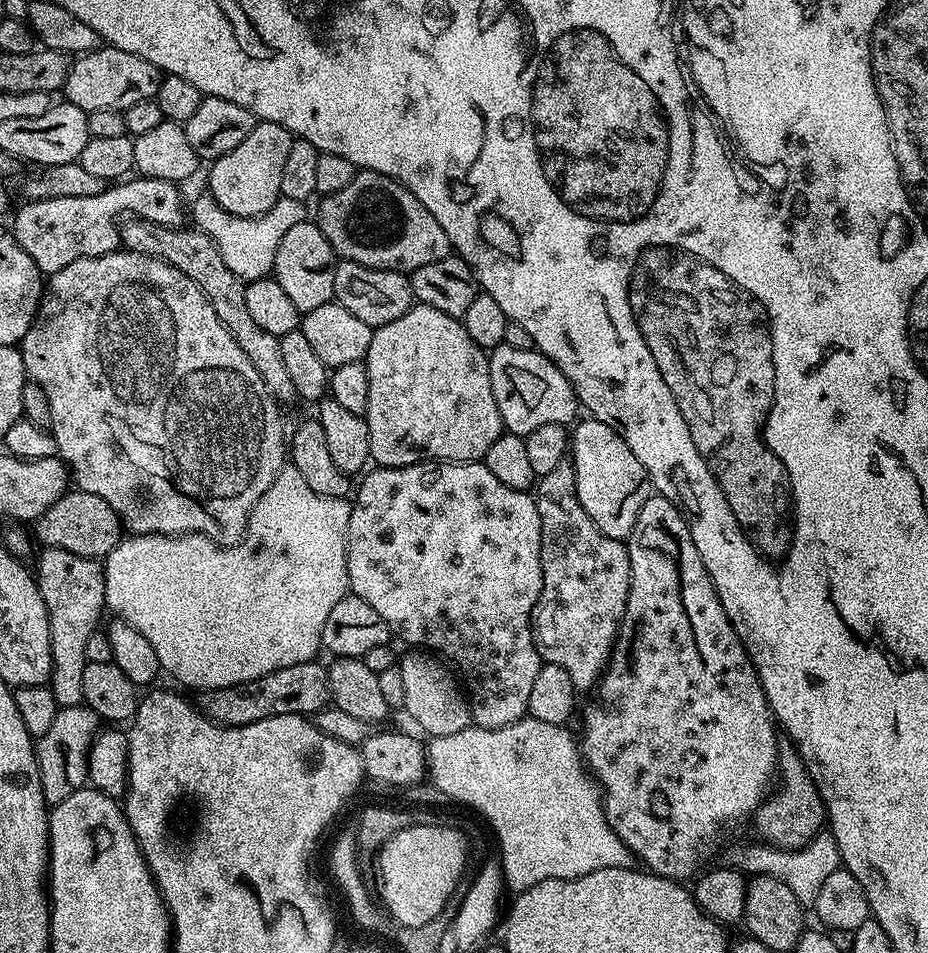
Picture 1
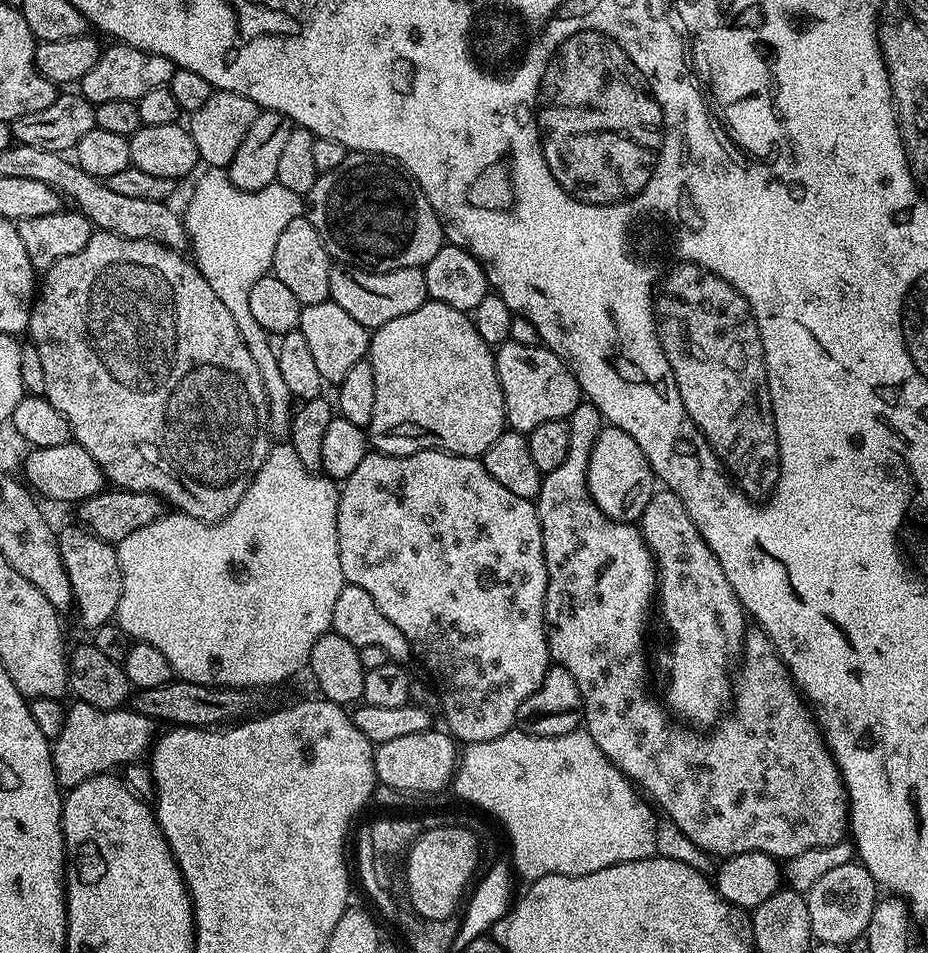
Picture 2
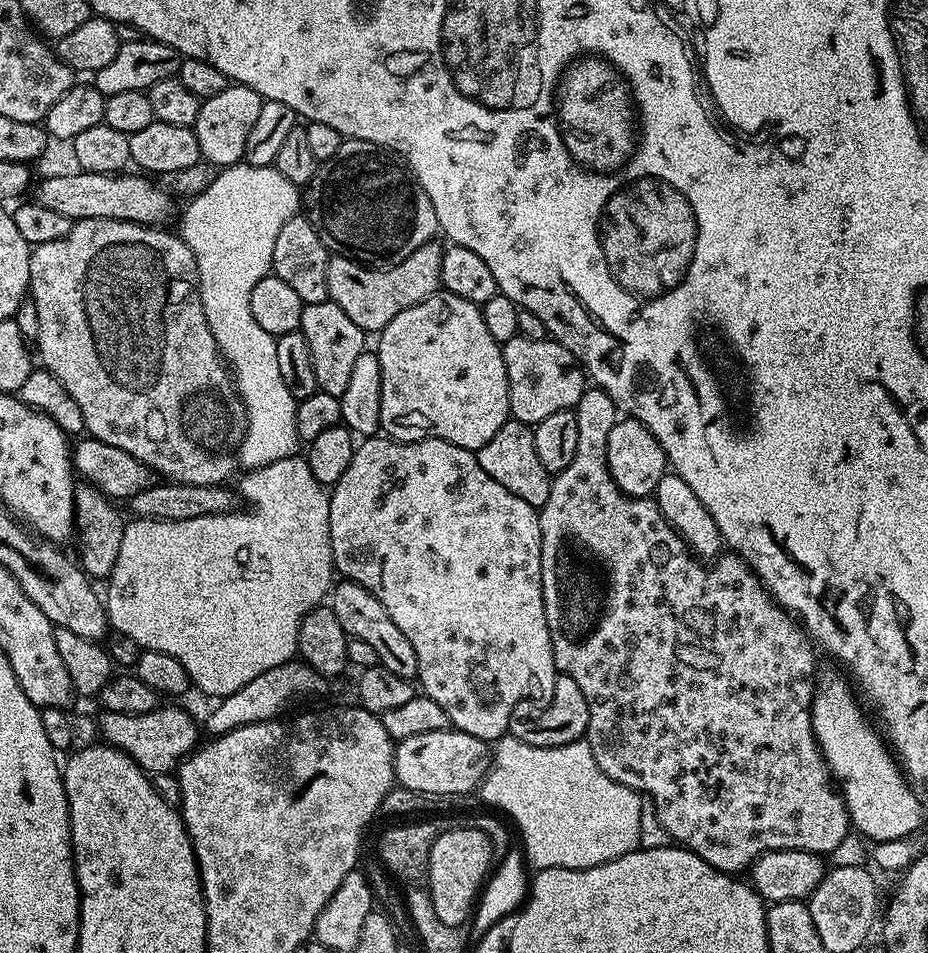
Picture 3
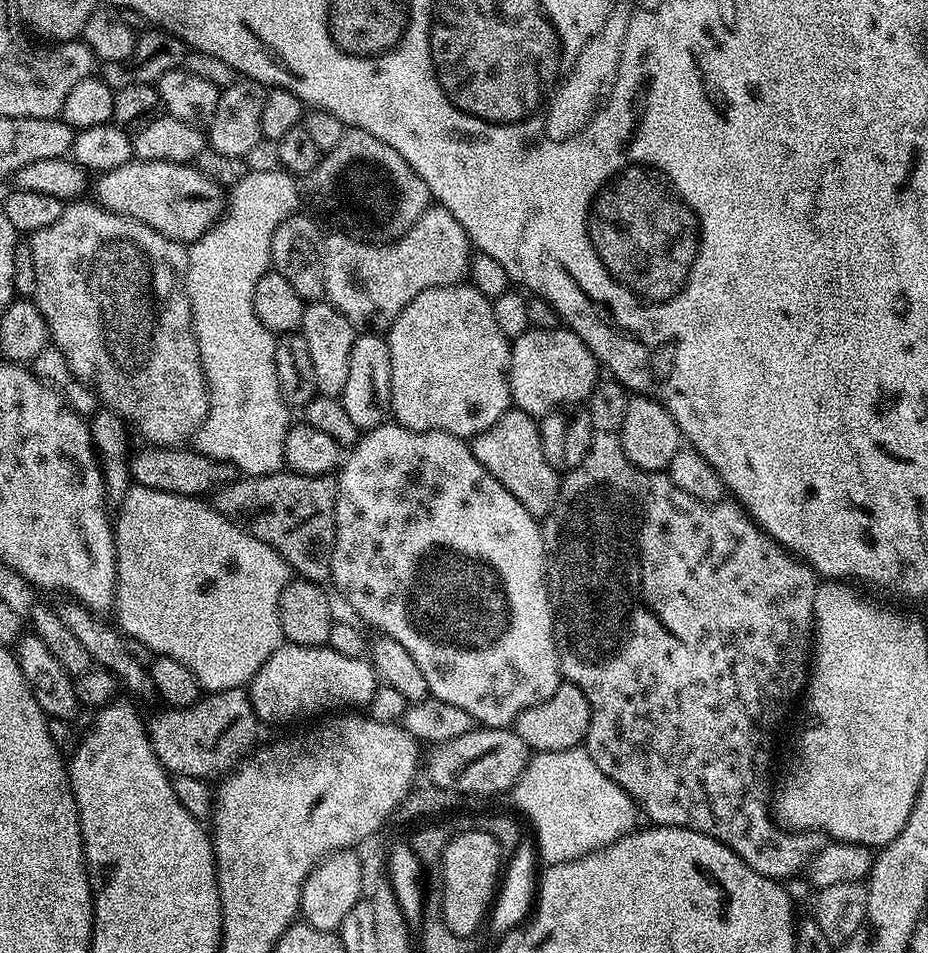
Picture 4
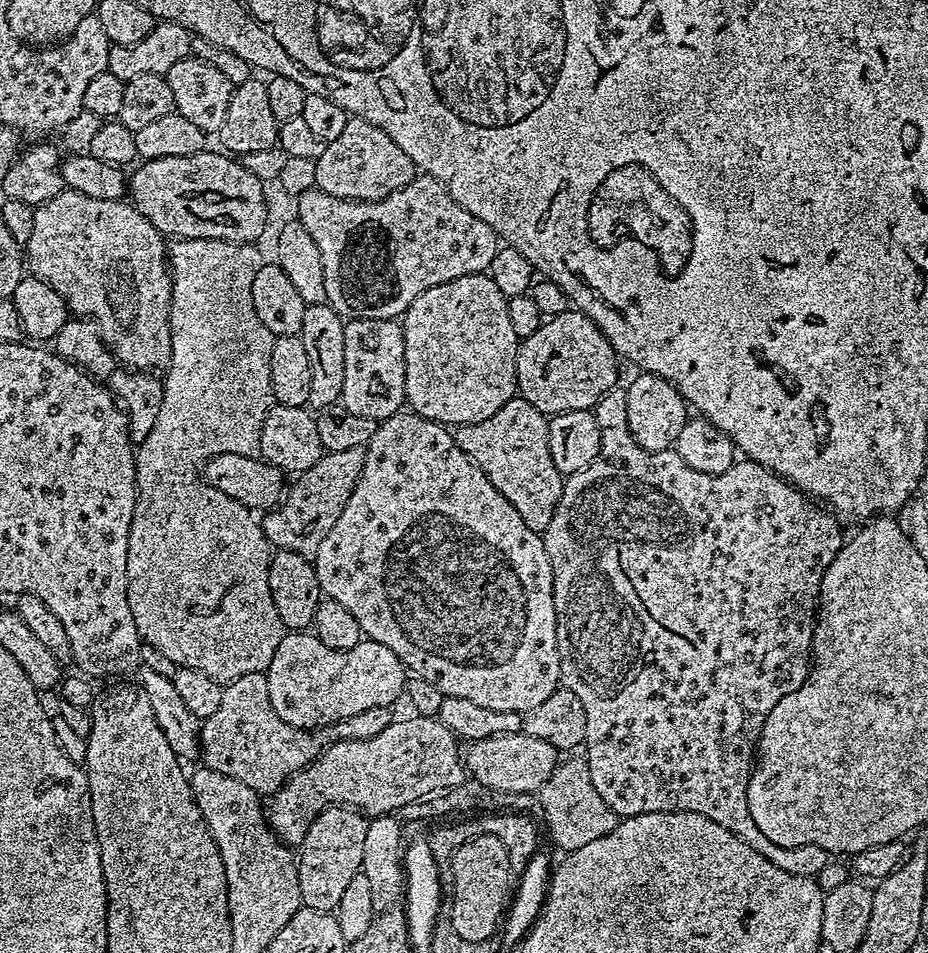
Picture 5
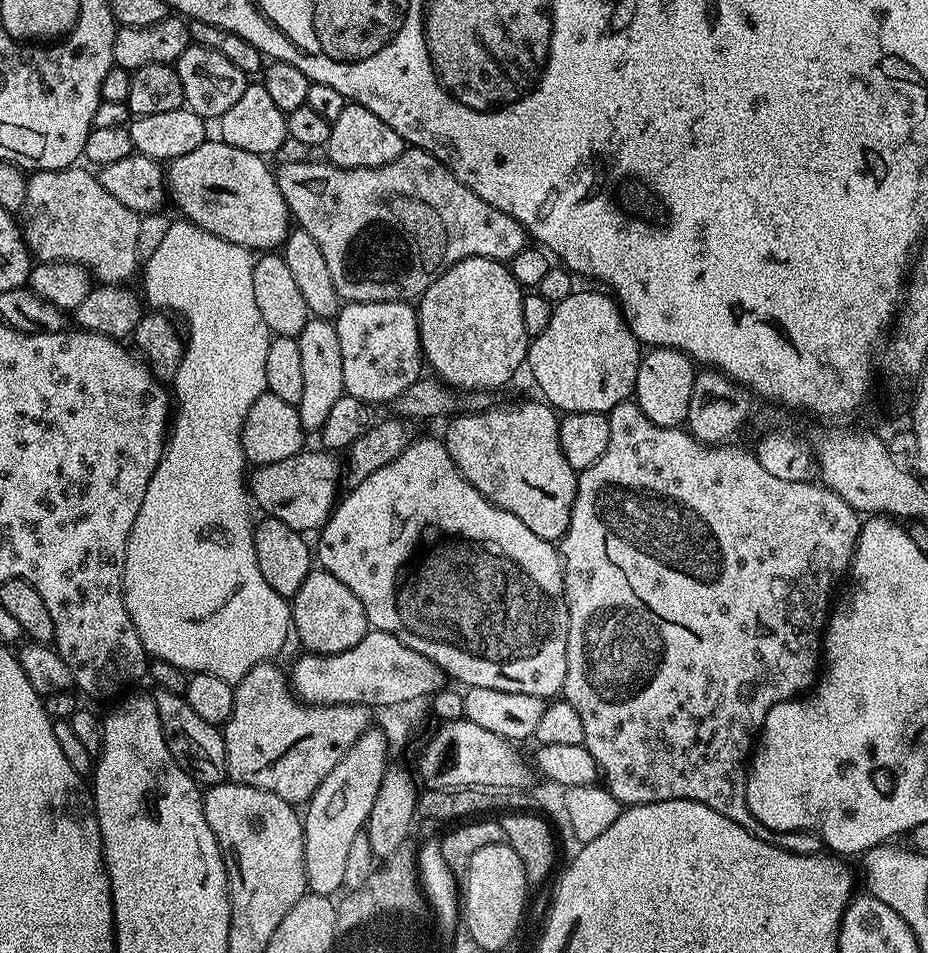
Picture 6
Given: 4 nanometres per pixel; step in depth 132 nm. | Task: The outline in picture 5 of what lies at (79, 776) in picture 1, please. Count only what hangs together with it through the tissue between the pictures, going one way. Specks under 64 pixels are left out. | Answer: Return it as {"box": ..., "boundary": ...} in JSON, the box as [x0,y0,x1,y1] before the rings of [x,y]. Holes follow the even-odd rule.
{"box":[200,673,326,798],"boundary":[[[265,673],[242,674],[242,678],[227,681],[223,689],[218,710],[200,725],[203,767],[227,774],[250,786],[250,790],[260,793],[261,797],[268,798],[324,751],[326,740],[320,737],[323,735],[290,726],[290,722],[282,722],[282,718],[274,714]]]}

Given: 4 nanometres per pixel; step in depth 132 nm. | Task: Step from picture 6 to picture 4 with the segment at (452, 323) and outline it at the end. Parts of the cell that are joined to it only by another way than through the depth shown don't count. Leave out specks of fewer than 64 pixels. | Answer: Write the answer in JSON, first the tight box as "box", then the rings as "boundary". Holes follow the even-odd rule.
{"box":[386,282,512,438],"boundary":[[[461,282],[447,284],[441,288],[422,290],[422,294],[418,294],[418,298],[414,298],[414,302],[406,305],[402,314],[398,314],[398,318],[392,323],[391,328],[387,329],[386,339],[390,350],[390,394],[392,395],[390,412],[395,423],[400,424],[403,428],[419,432],[438,430],[461,438],[471,438],[479,432],[485,432],[490,426],[494,426],[494,422],[498,422],[498,418],[502,418],[502,414],[509,411],[512,404],[512,391],[508,385],[508,363],[512,357],[510,341],[502,334],[502,330],[498,330],[498,322],[494,322],[492,301],[472,287],[471,283]]]}

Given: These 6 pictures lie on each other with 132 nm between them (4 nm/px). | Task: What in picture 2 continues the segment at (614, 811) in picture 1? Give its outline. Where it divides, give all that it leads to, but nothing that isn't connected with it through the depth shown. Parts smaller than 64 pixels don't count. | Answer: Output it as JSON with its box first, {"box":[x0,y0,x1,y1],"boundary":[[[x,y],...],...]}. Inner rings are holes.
{"box":[638,491,746,725],"boundary":[[[653,491],[650,502],[646,502],[646,510],[640,515],[638,527],[646,546],[652,551],[652,559],[656,562],[660,616],[664,619],[665,626],[672,631],[672,645],[669,646],[668,657],[664,660],[664,672],[668,675],[668,681],[664,684],[663,707],[677,721],[685,720],[688,723],[685,725],[715,725],[725,715],[724,707],[727,704],[729,707],[734,696],[734,669],[744,643],[746,613],[730,582],[726,582],[726,574],[718,558],[710,550],[710,546],[706,546],[686,506],[682,506],[682,502],[673,492]]]}

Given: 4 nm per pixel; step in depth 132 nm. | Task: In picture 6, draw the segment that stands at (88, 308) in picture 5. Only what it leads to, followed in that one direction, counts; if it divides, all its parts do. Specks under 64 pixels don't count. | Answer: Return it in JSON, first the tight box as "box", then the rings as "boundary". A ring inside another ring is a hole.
{"box":[22,166,142,286],"boundary":[[[73,166],[64,168],[60,172],[33,172],[28,176],[28,189],[26,190],[26,206],[22,213],[22,235],[25,244],[28,246],[28,251],[37,261],[40,262],[79,262],[86,266],[87,271],[101,285],[104,286],[124,286],[129,282],[128,279],[132,275],[137,275],[138,265],[142,260],[142,252],[140,256],[140,220],[141,217],[137,213],[130,211],[126,206],[122,206],[122,202],[118,202],[118,198],[114,198],[114,194],[106,194],[106,190],[100,184],[99,179],[95,175],[92,176],[87,172],[87,167]]]}

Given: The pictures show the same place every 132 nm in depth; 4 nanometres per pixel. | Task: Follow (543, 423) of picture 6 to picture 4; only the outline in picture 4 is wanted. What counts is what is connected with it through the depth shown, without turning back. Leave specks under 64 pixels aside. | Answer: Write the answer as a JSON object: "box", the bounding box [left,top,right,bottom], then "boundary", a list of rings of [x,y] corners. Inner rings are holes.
{"box":[470,410,562,516],"boundary":[[[519,410],[504,412],[494,426],[471,437],[470,447],[474,458],[482,462],[485,470],[498,478],[498,482],[502,482],[502,486],[522,502],[522,506],[526,506],[531,516],[547,516],[560,493],[562,476],[554,466],[550,466],[550,462],[546,462],[537,417]]]}

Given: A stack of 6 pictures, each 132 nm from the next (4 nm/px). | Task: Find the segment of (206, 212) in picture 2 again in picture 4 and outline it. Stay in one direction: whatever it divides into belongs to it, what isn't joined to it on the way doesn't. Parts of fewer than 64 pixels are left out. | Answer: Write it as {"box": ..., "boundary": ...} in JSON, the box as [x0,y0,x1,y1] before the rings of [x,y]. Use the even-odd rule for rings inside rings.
{"box":[184,170,302,458],"boundary":[[[248,170],[240,182],[230,188],[230,195],[226,200],[226,207],[223,216],[212,225],[206,234],[202,234],[196,240],[191,241],[188,248],[188,269],[184,275],[184,289],[188,295],[188,301],[192,307],[192,329],[196,335],[198,342],[198,354],[200,355],[200,365],[204,371],[204,377],[208,383],[208,417],[202,422],[202,426],[196,432],[194,437],[195,451],[205,453],[217,458],[231,458],[240,456],[244,452],[246,446],[246,438],[242,434],[242,426],[248,420],[290,420],[290,409],[285,404],[282,394],[278,390],[278,373],[274,371],[274,346],[276,345],[276,336],[266,326],[262,326],[262,322],[258,322],[258,318],[254,314],[254,302],[252,295],[254,294],[254,286],[258,286],[258,278],[262,278],[262,274],[269,271],[272,255],[270,254],[270,238],[274,238],[274,230],[278,230],[278,226],[286,218],[297,215],[296,208],[302,204],[302,196],[296,193],[297,181],[293,179],[289,173],[283,170],[275,170],[276,172],[254,172]]]}

